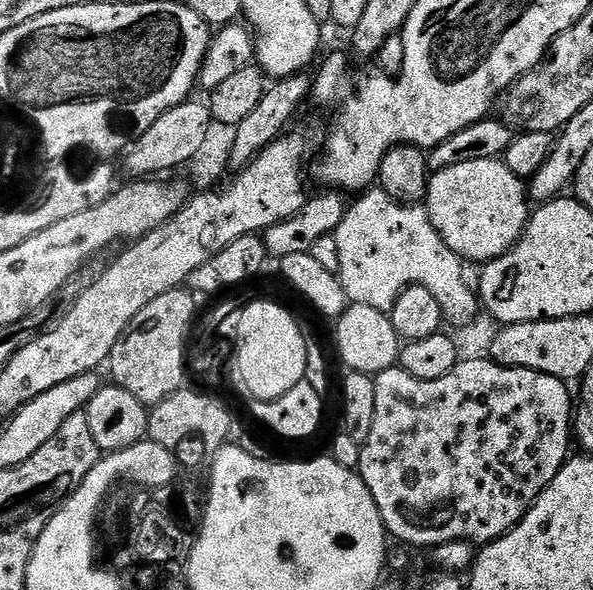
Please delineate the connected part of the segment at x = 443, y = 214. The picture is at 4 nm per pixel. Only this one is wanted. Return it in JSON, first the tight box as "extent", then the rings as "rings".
{"extent":[424,158,532,264],"rings":[[[496,158],[468,160],[468,164],[452,164],[452,168],[433,171],[424,205],[430,223],[434,225],[436,232],[440,232],[444,244],[448,244],[448,248],[452,248],[452,252],[456,252],[467,263],[478,262],[477,264],[491,262],[493,258],[504,256],[510,251],[526,231],[526,224],[532,213],[527,183],[518,178],[516,172],[506,166],[505,161]]]}

